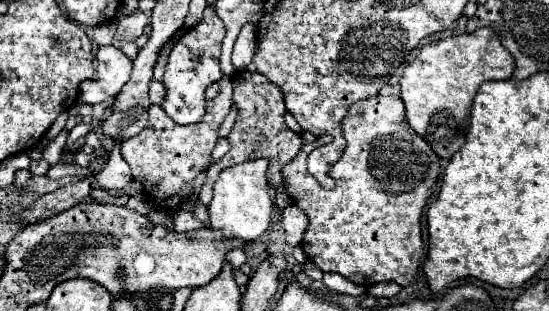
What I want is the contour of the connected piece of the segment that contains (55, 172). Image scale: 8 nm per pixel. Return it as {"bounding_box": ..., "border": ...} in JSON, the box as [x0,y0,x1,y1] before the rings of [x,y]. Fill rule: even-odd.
{"bounding_box":[46,163,90,179],"border":[[[64,163],[51,166],[50,170],[46,173],[51,179],[57,179],[66,175],[86,176],[90,172],[88,167],[81,167],[76,164],[68,165]]]}

